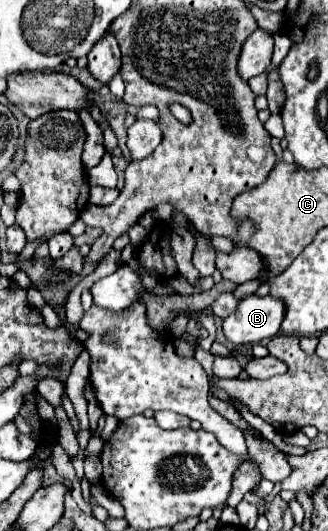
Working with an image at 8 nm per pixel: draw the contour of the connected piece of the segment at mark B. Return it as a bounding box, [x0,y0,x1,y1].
[224,295,286,343]

